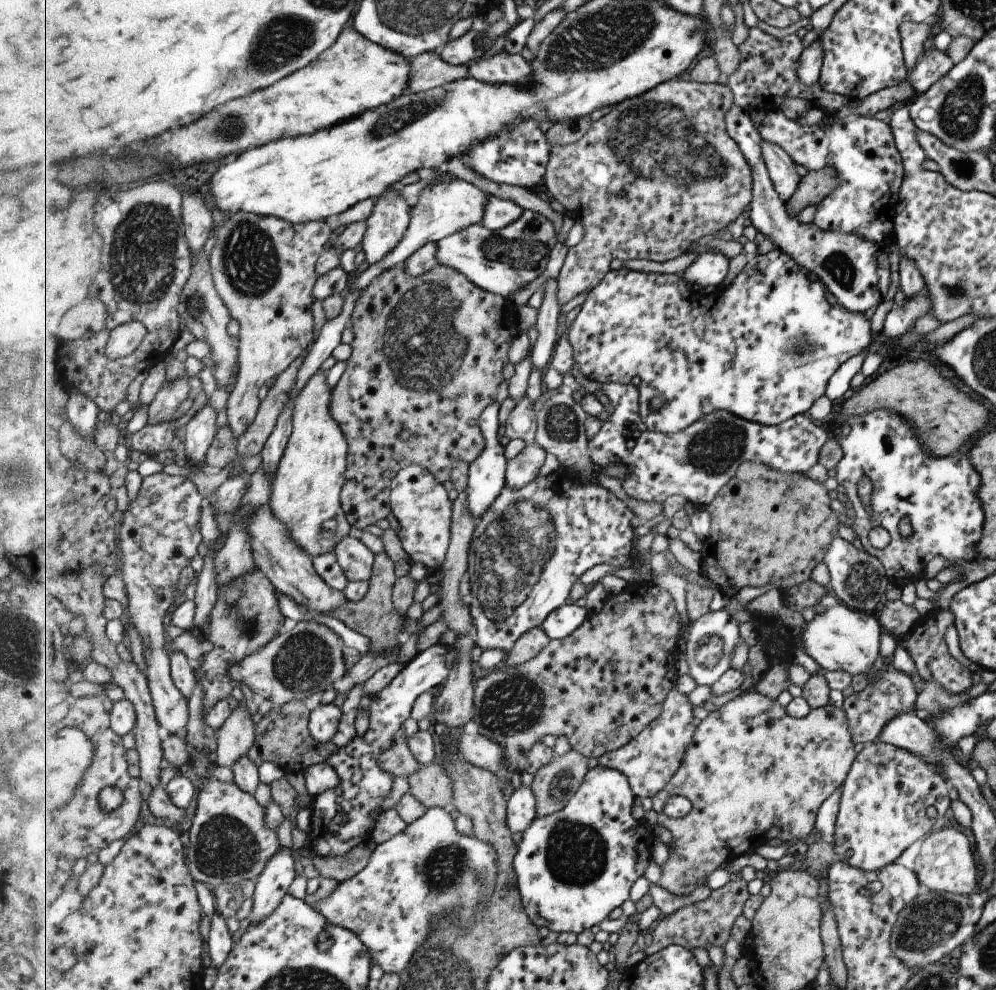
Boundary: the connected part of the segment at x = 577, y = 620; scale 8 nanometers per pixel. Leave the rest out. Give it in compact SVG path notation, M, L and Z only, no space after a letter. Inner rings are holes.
M567 602L547 617L543 623L545 632L553 639L562 639L573 634L590 616L591 611L577 606L574 602Z

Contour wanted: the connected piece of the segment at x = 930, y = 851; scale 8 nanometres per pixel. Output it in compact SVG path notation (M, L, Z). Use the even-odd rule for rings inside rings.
M948 824L923 840L914 859L913 872L919 884L924 884L929 890L956 895L969 895L977 891L980 873L979 868L975 867L975 858L967 838Z

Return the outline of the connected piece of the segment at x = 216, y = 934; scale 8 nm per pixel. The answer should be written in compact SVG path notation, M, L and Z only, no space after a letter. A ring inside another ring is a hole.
M215 908L208 938L208 955L211 965L215 965L218 969L223 966L227 962L233 947L233 935L227 926L227 920Z

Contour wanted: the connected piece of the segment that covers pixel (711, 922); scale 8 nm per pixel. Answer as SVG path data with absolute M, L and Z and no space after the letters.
M743 879L729 881L719 889L711 890L711 894L704 901L693 903L677 909L674 913L660 917L656 929L651 936L651 944L648 944L649 952L658 953L671 945L681 945L693 952L695 947L703 947L712 942L714 945L725 946L735 920L743 914L743 908L749 900L747 882Z

